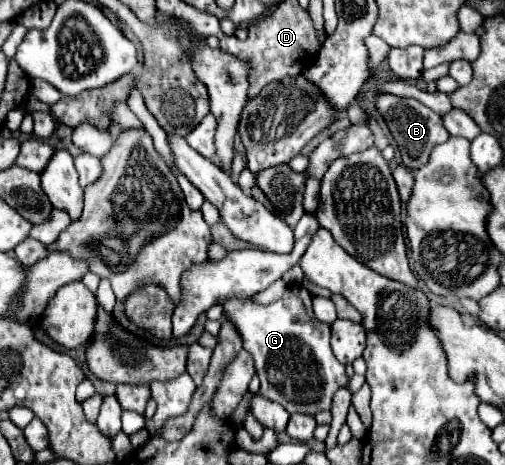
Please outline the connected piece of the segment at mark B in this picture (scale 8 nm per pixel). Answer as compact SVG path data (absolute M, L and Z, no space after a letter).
M378 95L376 97L376 109L384 117L392 137L398 143L402 163L408 169L418 169L424 165L430 157L430 151L434 145L442 143L444 139L450 137L450 133L440 125L440 115L422 105L418 99L406 99L406 97L396 97L396 95Z

